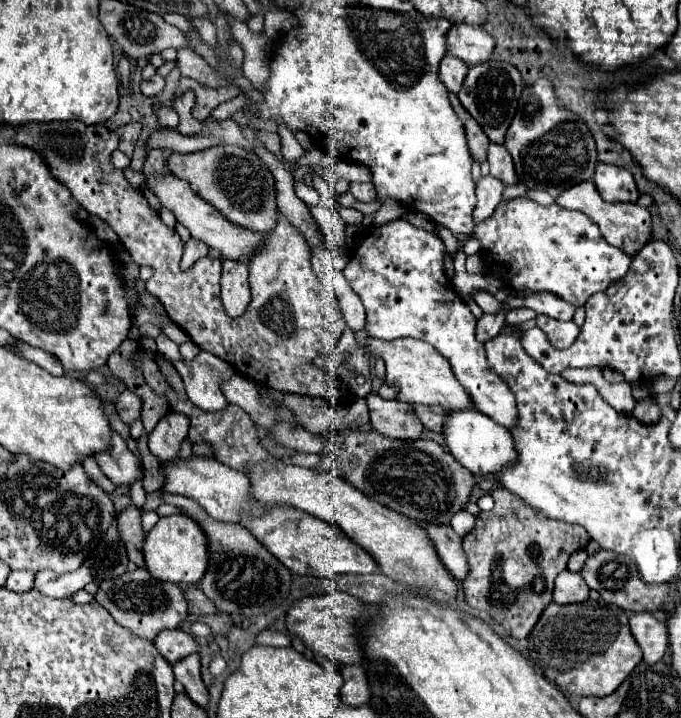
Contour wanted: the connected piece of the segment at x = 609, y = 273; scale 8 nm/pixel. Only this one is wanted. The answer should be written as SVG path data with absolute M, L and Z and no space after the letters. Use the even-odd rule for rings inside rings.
M524 197L502 201L492 217L476 223L474 237L482 243L486 265L494 267L494 273L505 284L518 291L554 293L574 307L582 307L590 295L620 281L632 261L620 249L608 245L598 225L584 213L568 211L558 203L538 205Z

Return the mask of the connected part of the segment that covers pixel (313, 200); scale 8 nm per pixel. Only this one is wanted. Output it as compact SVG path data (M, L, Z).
M294 179L294 191L296 191L296 197L302 199L308 207L316 207L318 205L318 191L312 187L312 185L306 185L304 181L296 181Z

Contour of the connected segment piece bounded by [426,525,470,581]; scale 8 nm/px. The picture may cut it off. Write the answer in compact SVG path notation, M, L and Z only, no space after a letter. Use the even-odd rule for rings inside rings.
M428 525L426 527L430 539L434 541L438 555L442 559L442 563L448 567L448 571L458 579L464 581L468 577L468 559L466 553L462 549L462 537L454 533L452 527L444 527L444 525Z

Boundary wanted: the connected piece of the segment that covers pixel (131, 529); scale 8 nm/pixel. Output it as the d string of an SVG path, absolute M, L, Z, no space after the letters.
M136 507L120 513L120 537L124 537L124 545L128 549L128 559L136 563L136 567L144 569L144 529L140 521L140 511Z

